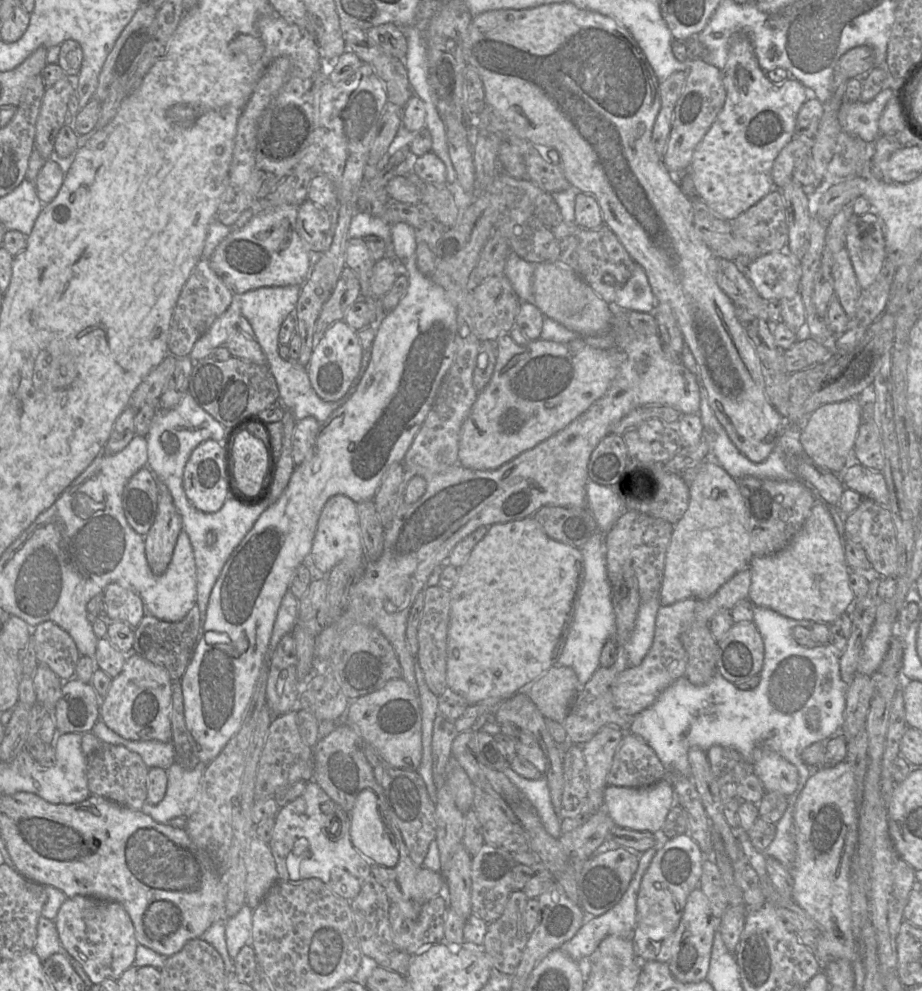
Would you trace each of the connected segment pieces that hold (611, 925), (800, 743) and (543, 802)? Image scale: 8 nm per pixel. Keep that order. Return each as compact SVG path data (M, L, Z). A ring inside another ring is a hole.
M659 845L648 849L642 854L639 854L640 857L637 871L634 874L627 890L623 894L620 901L614 907L612 907L610 910L608 910L602 915L587 917L585 923L572 937L572 939L565 942L561 946L560 949L565 954L567 954L570 958L577 962L584 963L591 957L591 955L594 953L600 942L605 937L613 935L631 938L631 934L633 933L636 927L636 904L641 880L658 848Z
M753 606L752 622L755 624L764 645L764 661L760 672L760 682L755 688L740 690L718 672L707 684L702 686L691 684L688 678L683 676L665 688L651 706L635 715L629 732L637 733L650 744L666 770L666 777L668 773L677 773L683 776L691 775L688 759L688 752L691 747L699 747L705 752L713 745L731 747L738 751L747 762L752 763L754 750L758 746L762 746L775 751L793 764L798 771L798 785L794 793L787 797L787 807L783 816L775 824L775 837L764 851L766 856L775 858L790 870L795 854L794 807L812 773L812 769L815 768L809 767L803 762L801 753L813 743L826 743L835 731L842 733L846 690L849 683L843 681L840 675L840 655L828 643L806 648L794 640L792 636L794 627L810 629L815 624L814 621L794 620L773 610ZM808 708L817 708L818 710L820 728L817 732L813 732L807 727L804 715Z
M506 767L502 772L531 801L546 831L554 838L559 838L562 835L561 816L556 813L552 805L545 774L539 779L530 780L516 773L511 767Z

